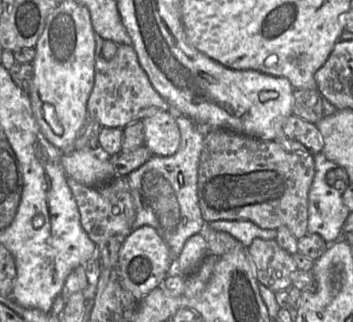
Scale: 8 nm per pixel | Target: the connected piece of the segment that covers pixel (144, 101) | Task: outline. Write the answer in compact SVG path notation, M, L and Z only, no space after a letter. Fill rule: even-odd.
M118 45L116 54L110 60L103 56L95 59L95 81L87 110L88 117L96 120L102 127L124 129L135 121L143 120L159 111L169 111L170 108L170 104L152 86L132 45Z

